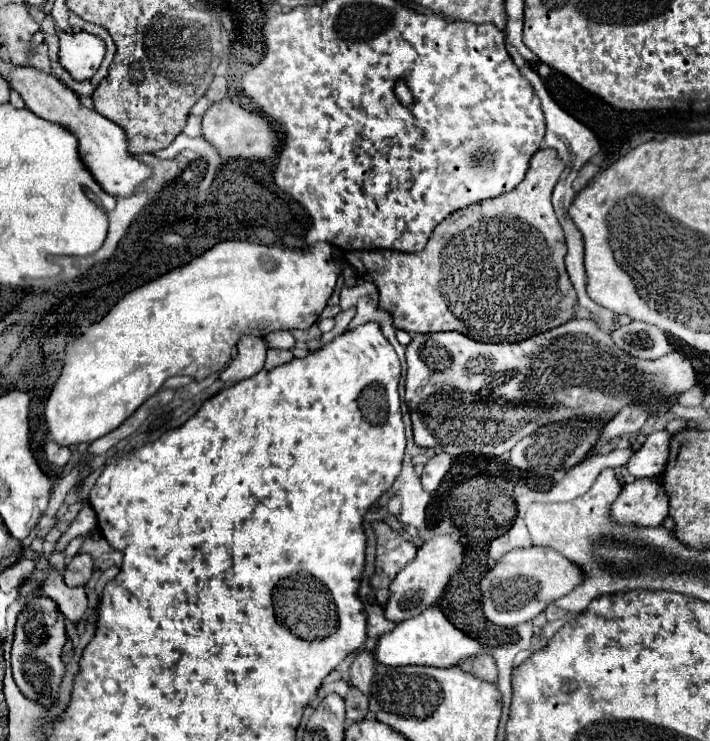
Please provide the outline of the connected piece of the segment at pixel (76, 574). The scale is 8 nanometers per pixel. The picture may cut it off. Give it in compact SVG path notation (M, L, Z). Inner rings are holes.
M76 554L64 570L64 582L68 586L84 586L94 572L94 560L90 554Z

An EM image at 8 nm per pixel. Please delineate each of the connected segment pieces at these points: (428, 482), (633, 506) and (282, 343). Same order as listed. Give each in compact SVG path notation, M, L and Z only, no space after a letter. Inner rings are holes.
M438 452L436 456L432 456L426 462L424 472L422 472L422 486L424 486L424 490L434 492L440 486L442 478L446 476L446 472L450 470L450 466L452 466L452 458L446 452Z
M662 474L650 478L636 478L632 484L626 484L612 504L612 518L622 524L638 526L660 526L668 516L668 492L662 488Z
M270 332L266 338L266 344L270 348L284 348L284 350L292 350L296 346L296 340L290 332Z

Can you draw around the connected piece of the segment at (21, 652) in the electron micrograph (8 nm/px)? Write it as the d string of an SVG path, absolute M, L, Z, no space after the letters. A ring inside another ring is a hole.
M48 596L32 598L16 620L16 632L12 642L12 674L18 688L30 698L46 688L58 686L64 676L64 664L60 660L62 646L66 642L66 628L64 628L64 614L60 612L58 604Z

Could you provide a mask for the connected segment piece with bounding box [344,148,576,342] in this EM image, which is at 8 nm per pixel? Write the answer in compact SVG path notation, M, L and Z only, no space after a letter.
M542 148L534 154L526 178L514 190L452 212L434 228L424 252L404 254L392 250L360 250L346 252L344 258L364 282L374 282L380 294L378 308L390 312L392 324L398 330L410 334L454 330L478 342L520 342L548 332L572 320L576 304L576 292L564 268L564 234L550 202L550 194L564 168L566 164L554 148Z

